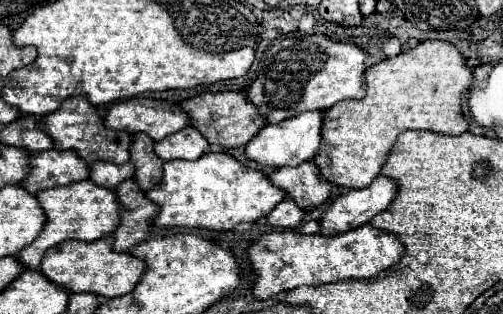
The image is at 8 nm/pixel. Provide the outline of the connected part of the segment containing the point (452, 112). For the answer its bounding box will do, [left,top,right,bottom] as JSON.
[315,41,473,187]

